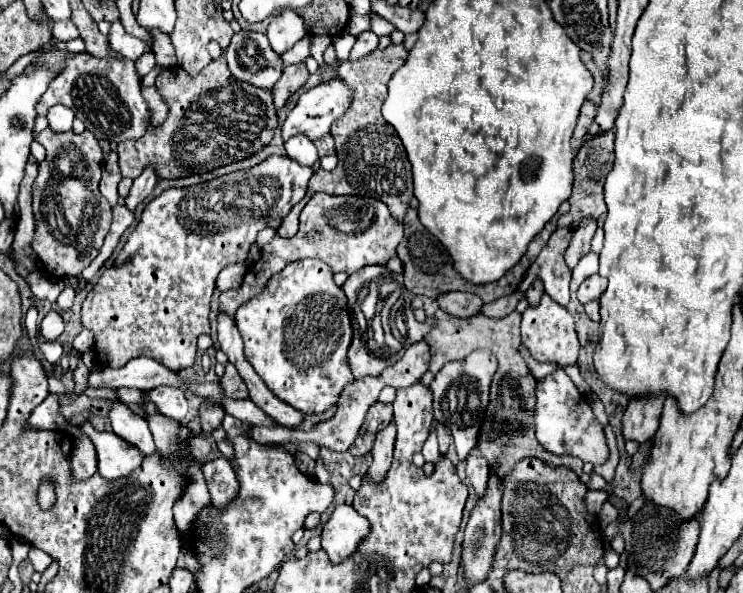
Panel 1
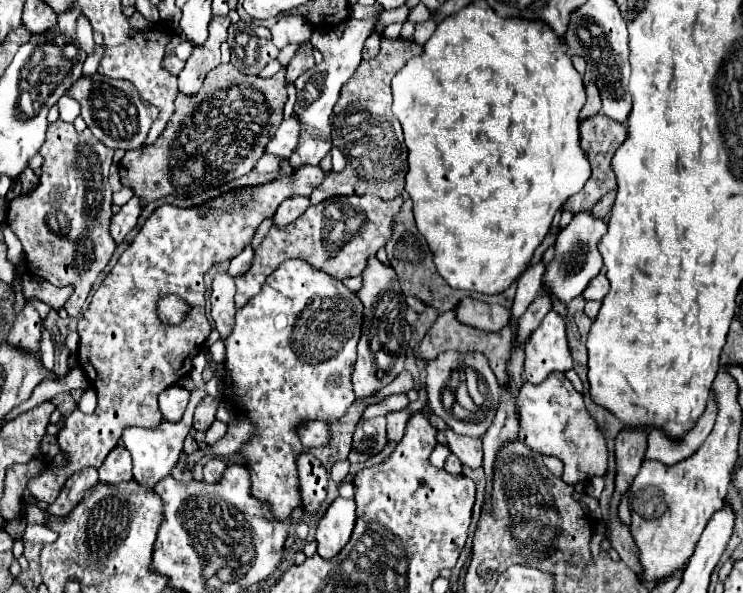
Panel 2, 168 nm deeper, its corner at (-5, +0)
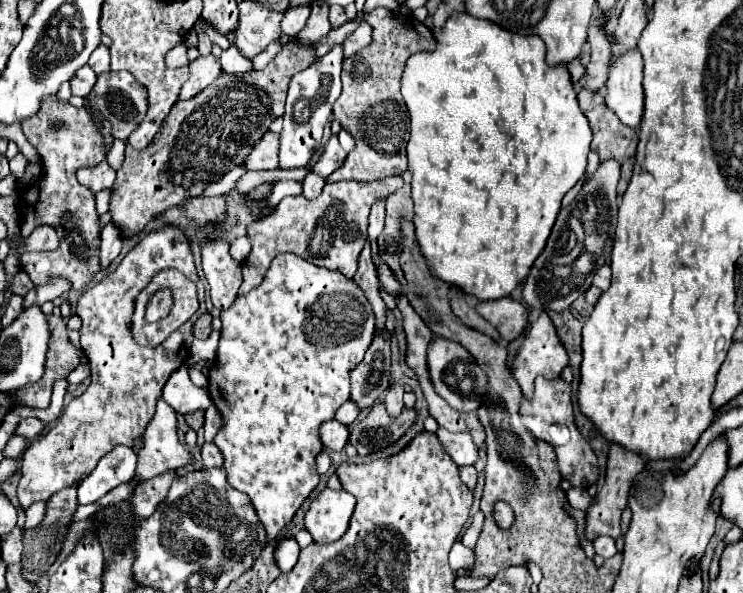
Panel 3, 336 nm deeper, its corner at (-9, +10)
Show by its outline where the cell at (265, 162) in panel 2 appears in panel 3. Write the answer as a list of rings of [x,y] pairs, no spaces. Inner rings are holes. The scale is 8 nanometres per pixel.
[[[237,166],[224,174],[217,182],[208,184],[203,192],[205,197],[221,196],[233,189],[238,180],[247,173],[245,166]]]

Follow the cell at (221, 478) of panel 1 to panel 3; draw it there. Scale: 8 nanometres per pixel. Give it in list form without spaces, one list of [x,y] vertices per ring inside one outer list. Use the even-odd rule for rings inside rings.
[[[205,442],[201,446],[201,460],[203,460],[203,468],[217,468],[221,466],[221,452],[213,442]]]

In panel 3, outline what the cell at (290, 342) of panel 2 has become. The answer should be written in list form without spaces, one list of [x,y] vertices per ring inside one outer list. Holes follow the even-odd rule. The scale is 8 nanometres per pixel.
[[[279,254],[271,262],[263,282],[257,288],[253,288],[251,292],[247,292],[243,296],[237,296],[229,308],[221,310],[221,322],[223,322],[221,340],[219,340],[215,364],[209,370],[209,388],[207,388],[215,408],[219,410],[219,414],[223,418],[223,426],[217,432],[213,442],[223,454],[223,470],[227,474],[229,486],[233,486],[235,490],[245,492],[249,496],[249,500],[259,516],[259,522],[263,524],[263,528],[267,532],[267,542],[273,542],[277,538],[277,534],[291,522],[293,514],[299,510],[303,500],[319,484],[319,474],[317,474],[317,466],[315,466],[315,456],[323,448],[323,444],[319,440],[319,426],[325,420],[331,420],[335,416],[337,408],[349,400],[349,372],[363,360],[363,356],[375,336],[375,314],[373,314],[371,304],[365,298],[363,290],[353,280],[341,276],[341,272],[333,272],[327,268],[307,264],[305,260],[299,260],[299,256],[293,256],[293,254]]]

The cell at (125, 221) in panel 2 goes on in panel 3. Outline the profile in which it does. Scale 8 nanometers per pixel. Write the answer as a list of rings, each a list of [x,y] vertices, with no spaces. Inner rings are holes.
[[[111,222],[107,226],[103,226],[101,230],[101,246],[99,246],[99,254],[101,254],[101,270],[105,270],[121,252],[121,232],[117,226],[113,226]]]

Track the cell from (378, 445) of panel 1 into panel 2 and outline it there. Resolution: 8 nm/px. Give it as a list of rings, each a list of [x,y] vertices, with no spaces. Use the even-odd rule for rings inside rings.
[[[425,386],[419,388],[419,396],[421,396],[421,398],[419,398],[417,402],[411,402],[407,408],[403,408],[403,410],[399,410],[399,412],[387,414],[387,440],[389,440],[389,442],[395,442],[395,444],[401,442],[403,432],[405,432],[405,424],[407,424],[411,412],[413,412],[413,410],[421,410],[423,404],[427,402],[427,390],[425,390]]]

